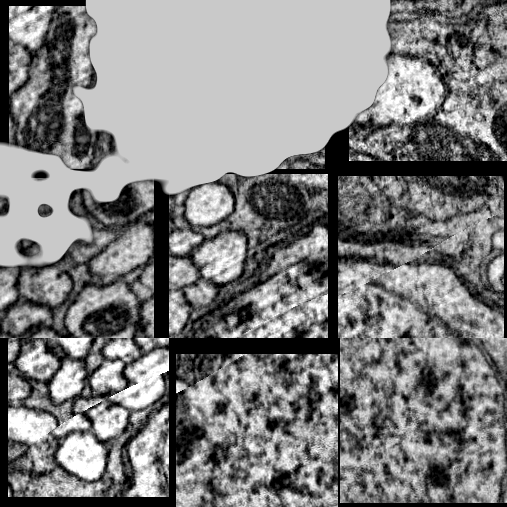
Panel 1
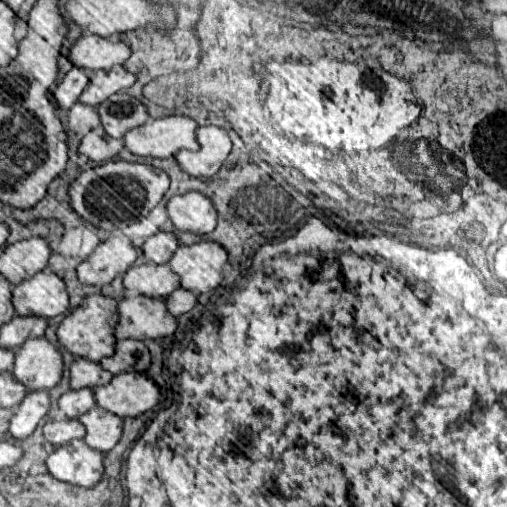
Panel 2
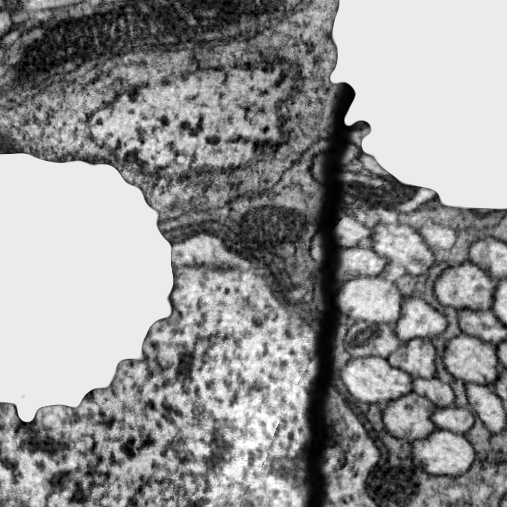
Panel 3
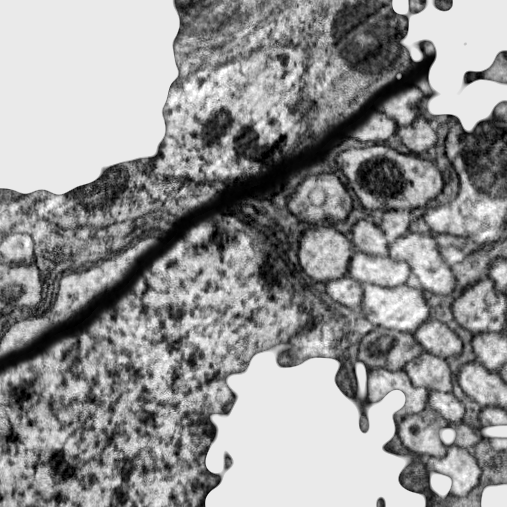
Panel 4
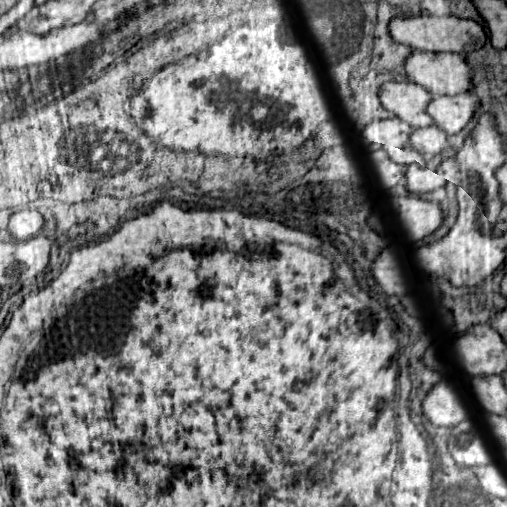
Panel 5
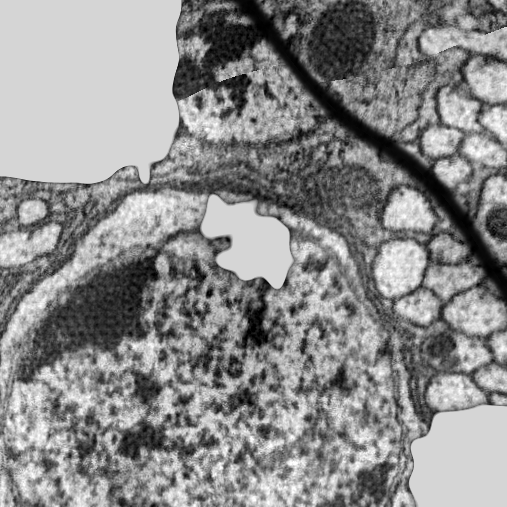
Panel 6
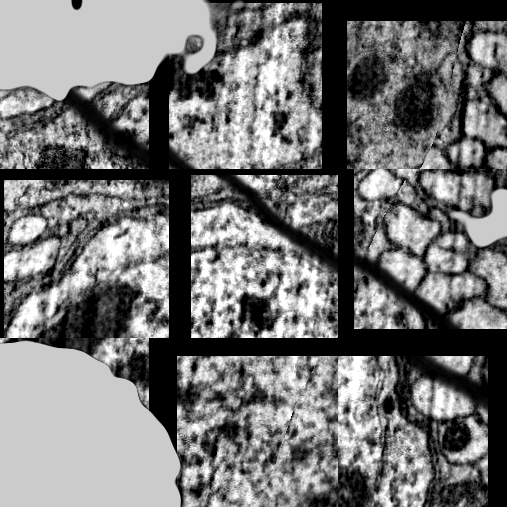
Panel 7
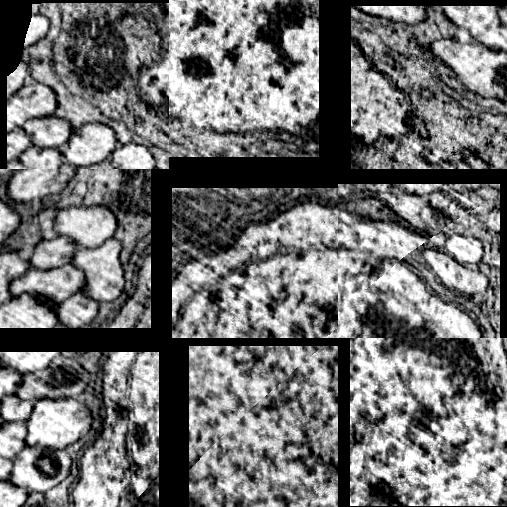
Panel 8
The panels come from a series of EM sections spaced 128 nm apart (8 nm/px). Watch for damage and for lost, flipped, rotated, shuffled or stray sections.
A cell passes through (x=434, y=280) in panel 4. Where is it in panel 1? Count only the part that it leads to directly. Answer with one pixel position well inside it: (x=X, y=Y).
(x=132, y=248)

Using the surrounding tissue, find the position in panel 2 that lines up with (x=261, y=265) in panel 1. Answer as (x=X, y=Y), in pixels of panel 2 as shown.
(x=257, y=268)

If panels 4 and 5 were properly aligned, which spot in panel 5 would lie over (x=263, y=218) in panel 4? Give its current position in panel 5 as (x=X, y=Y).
(x=316, y=234)

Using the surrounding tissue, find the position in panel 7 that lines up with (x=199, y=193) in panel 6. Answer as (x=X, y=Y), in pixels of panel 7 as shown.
(x=198, y=215)

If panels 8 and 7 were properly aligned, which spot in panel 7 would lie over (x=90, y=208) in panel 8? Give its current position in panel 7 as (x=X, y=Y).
(x=423, y=219)

